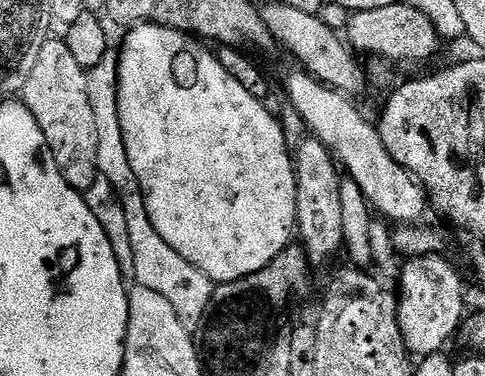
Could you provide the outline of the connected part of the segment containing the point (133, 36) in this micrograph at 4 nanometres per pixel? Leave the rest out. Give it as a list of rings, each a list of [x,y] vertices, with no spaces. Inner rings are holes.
[[[146,22],[133,26],[127,31],[124,47],[118,50],[118,80],[116,81],[116,99],[118,100],[118,120],[122,124],[122,140],[126,144],[126,156],[130,160],[130,168],[134,168],[134,176],[138,176],[140,195],[144,197],[146,212],[150,216],[150,224],[154,224],[158,236],[182,256],[182,260],[190,260],[198,272],[202,272],[214,284],[223,284],[242,280],[270,264],[274,256],[278,256],[293,241],[296,228],[296,168],[293,155],[290,153],[288,141],[284,138],[284,130],[280,127],[280,119],[271,114],[243,82],[234,80],[226,68],[222,68],[219,57],[207,50],[203,41],[180,30],[171,30],[165,26],[156,26]]]

